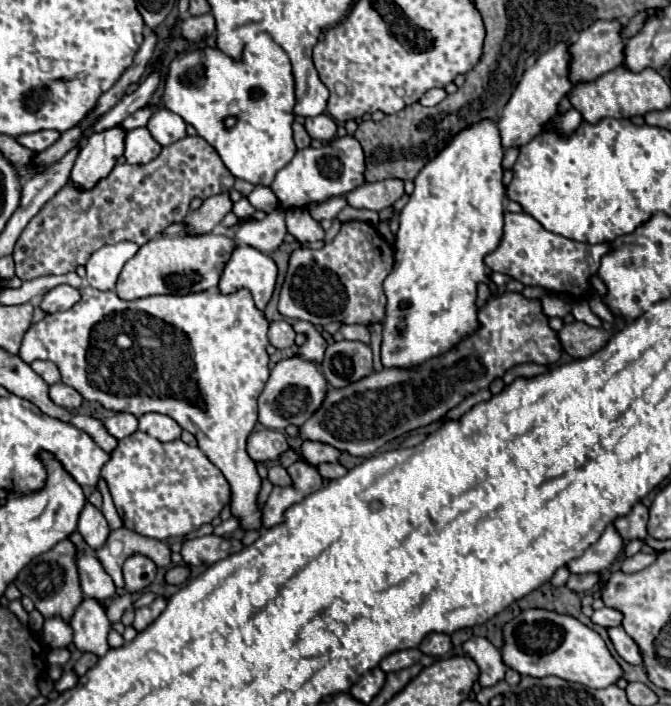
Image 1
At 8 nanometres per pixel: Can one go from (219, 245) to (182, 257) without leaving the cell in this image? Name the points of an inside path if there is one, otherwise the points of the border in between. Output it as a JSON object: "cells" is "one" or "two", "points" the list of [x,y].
{"cells":"one","points":[[201,246]]}

